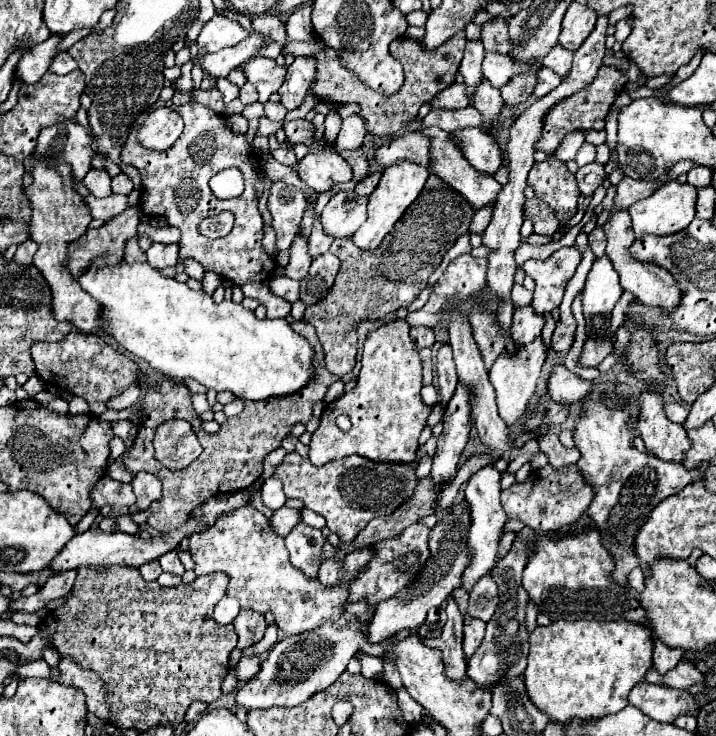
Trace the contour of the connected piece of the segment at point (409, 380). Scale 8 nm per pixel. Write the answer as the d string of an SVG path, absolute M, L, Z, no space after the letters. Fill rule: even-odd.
M394 320L370 332L364 342L362 370L356 388L326 404L320 426L310 440L310 462L322 466L330 460L360 454L376 462L412 462L418 452L418 438L432 412L420 398L422 360L408 336L406 320ZM340 414L350 416L352 428L342 432L336 426Z

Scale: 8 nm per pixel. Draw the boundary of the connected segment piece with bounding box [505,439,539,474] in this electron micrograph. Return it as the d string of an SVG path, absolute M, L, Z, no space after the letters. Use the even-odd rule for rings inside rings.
M531 439L526 442L517 458L509 463L505 473L515 474L524 464L530 462L532 456L538 452L538 450L539 444L536 439Z

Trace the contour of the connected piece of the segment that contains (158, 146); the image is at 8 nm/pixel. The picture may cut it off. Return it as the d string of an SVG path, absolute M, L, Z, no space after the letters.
M156 108L138 132L138 140L150 150L168 150L182 132L182 118L172 108Z

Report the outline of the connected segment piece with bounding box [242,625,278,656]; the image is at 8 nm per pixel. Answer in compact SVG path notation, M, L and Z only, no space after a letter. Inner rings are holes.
M269 625L262 640L253 646L244 649L242 654L245 656L261 655L270 650L278 642L278 630L276 626Z

